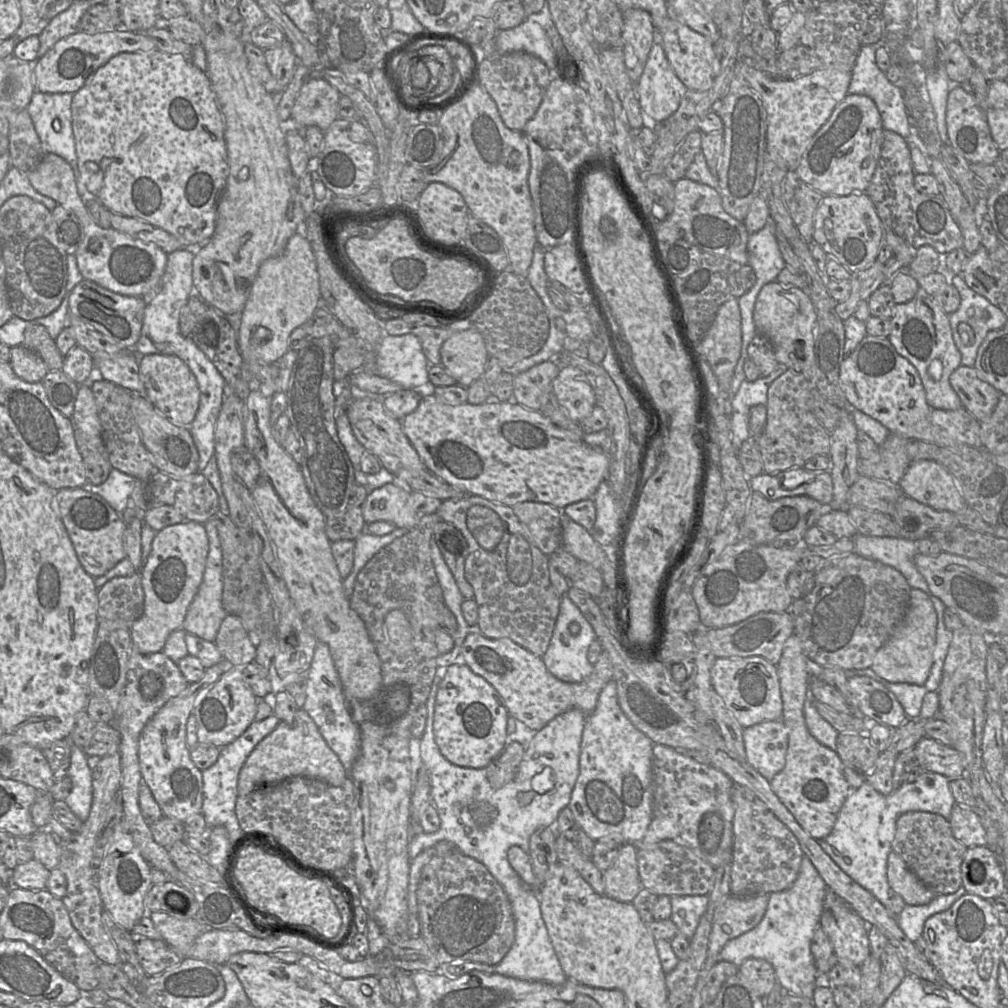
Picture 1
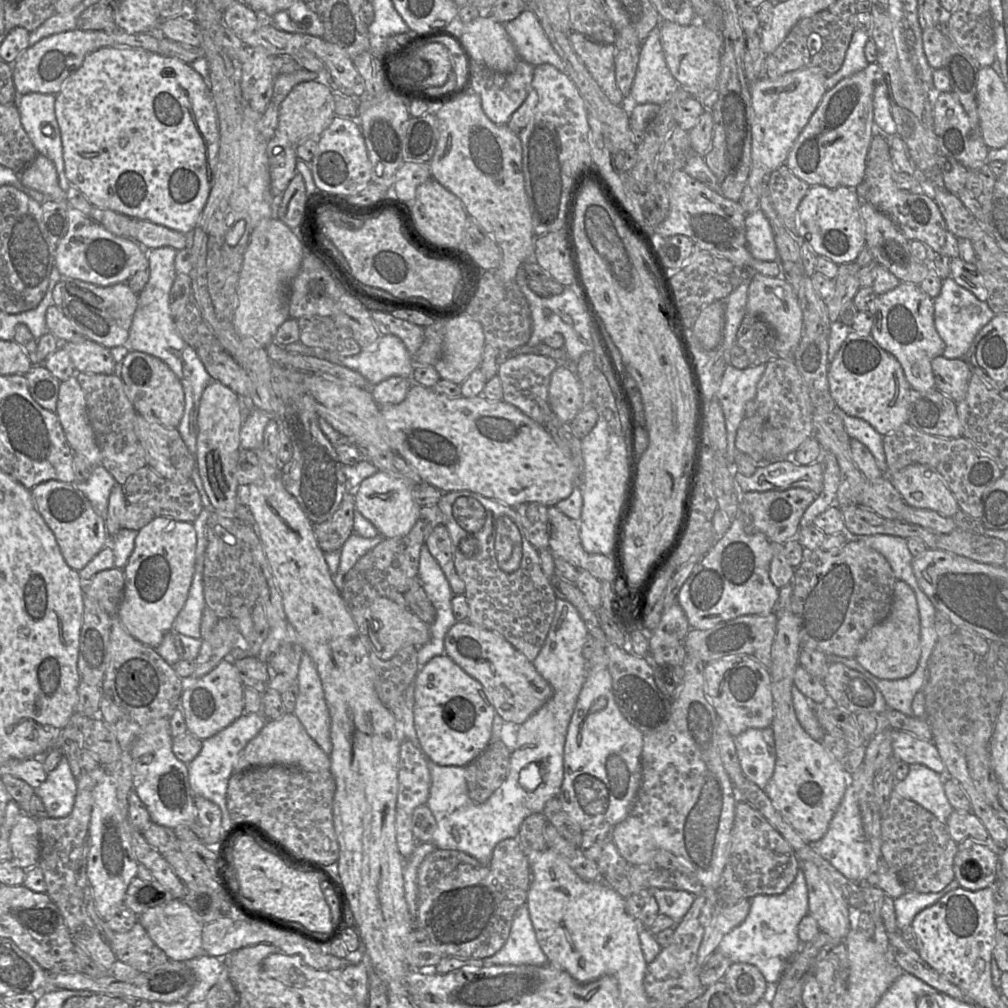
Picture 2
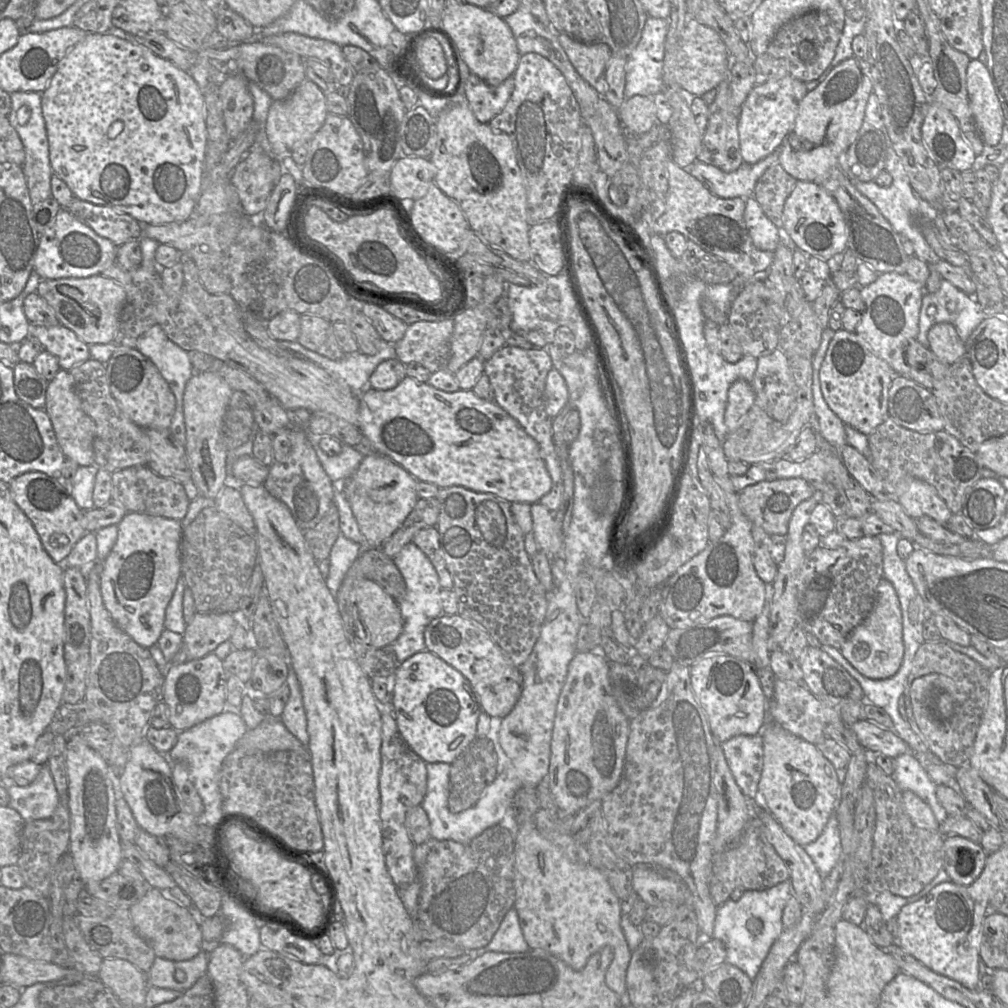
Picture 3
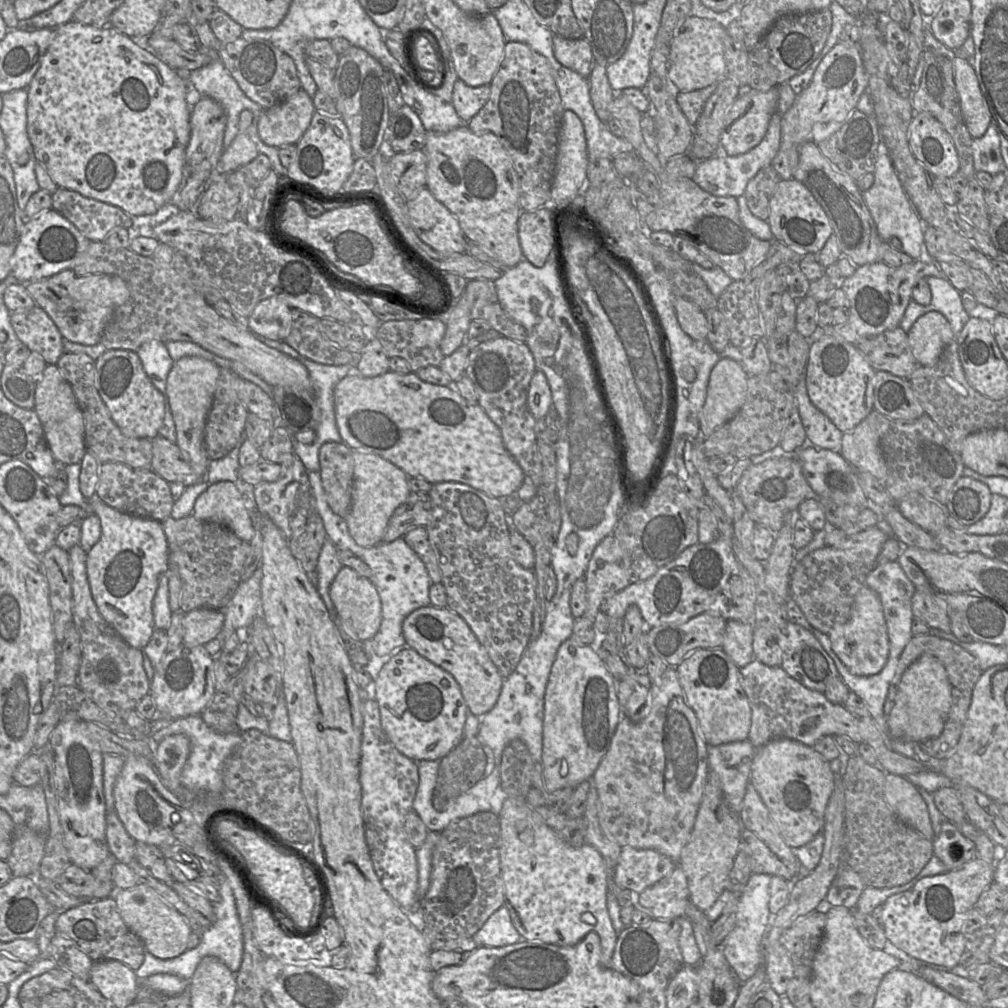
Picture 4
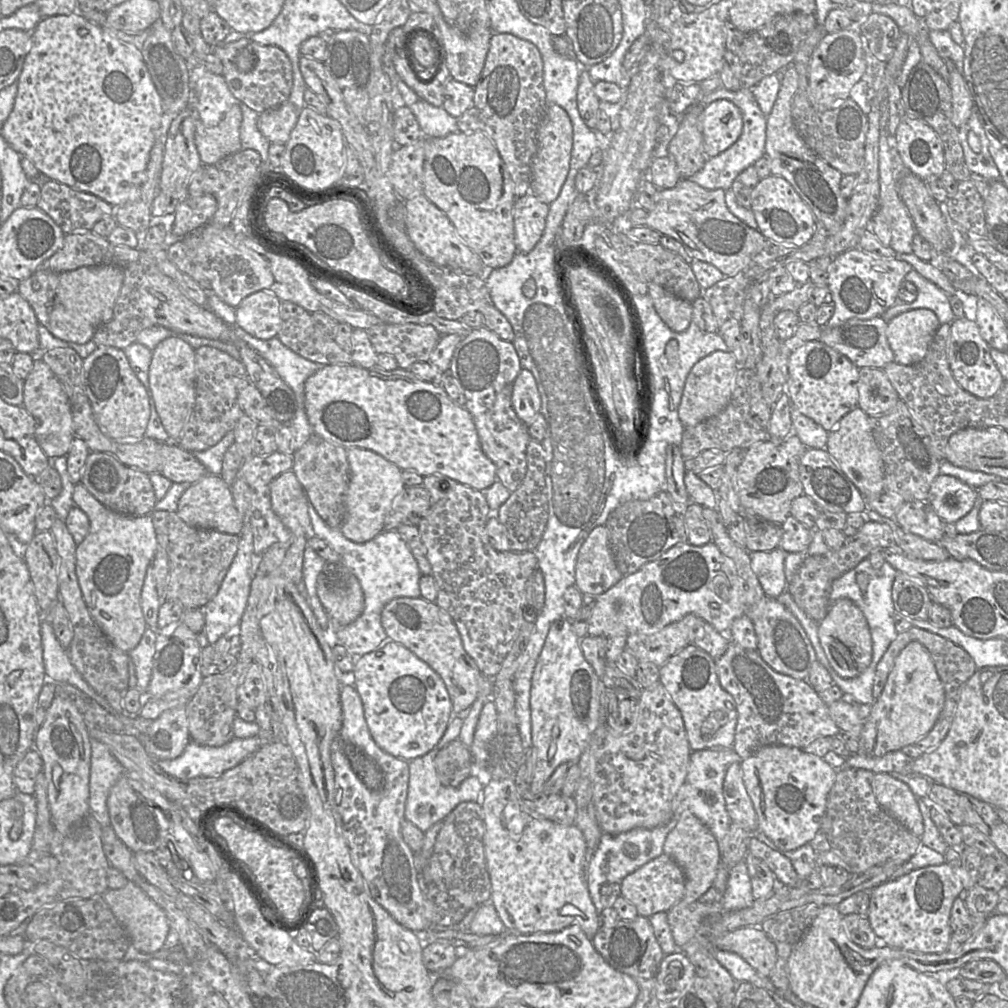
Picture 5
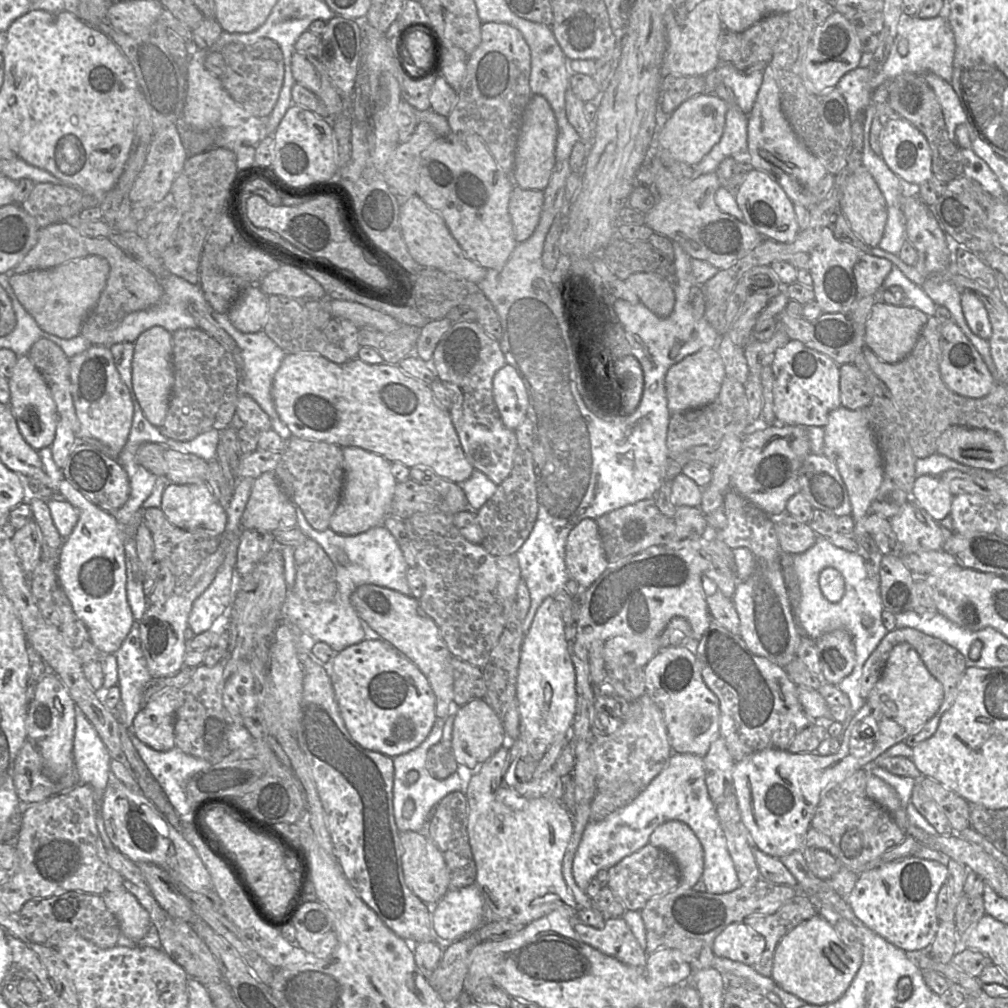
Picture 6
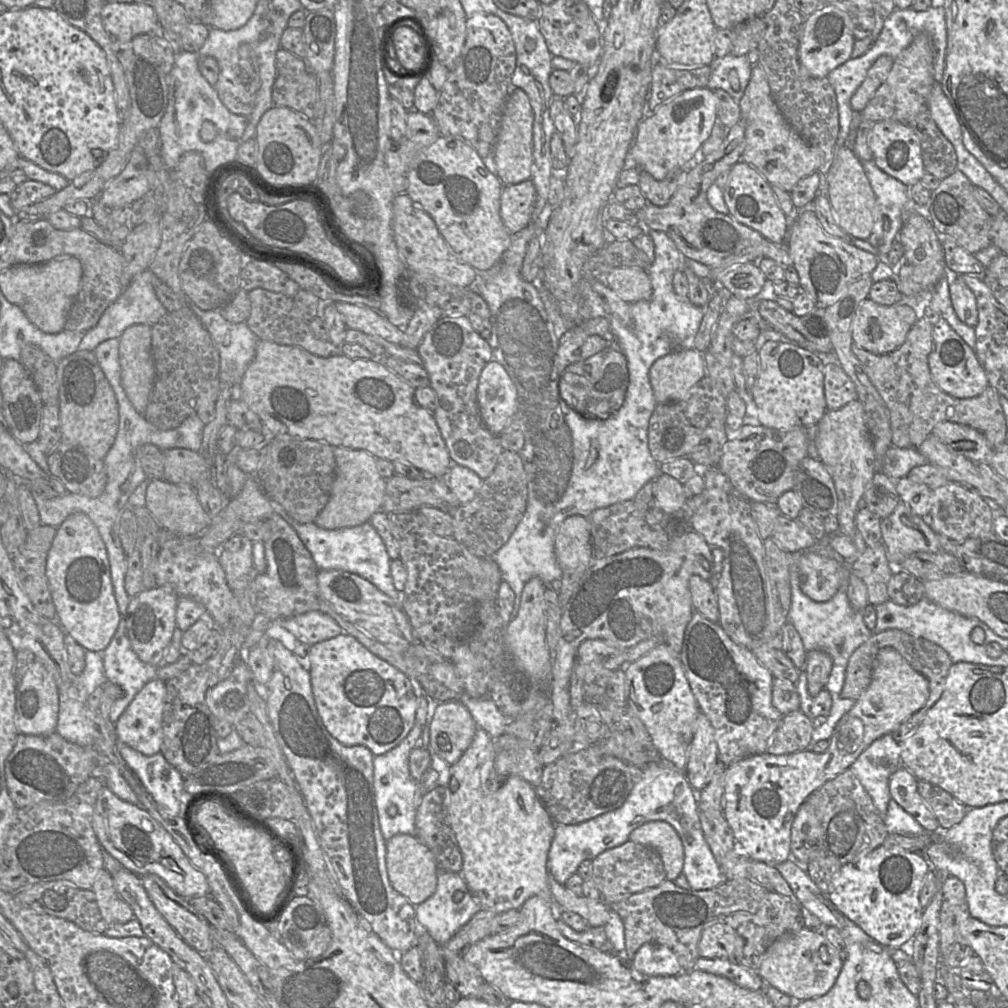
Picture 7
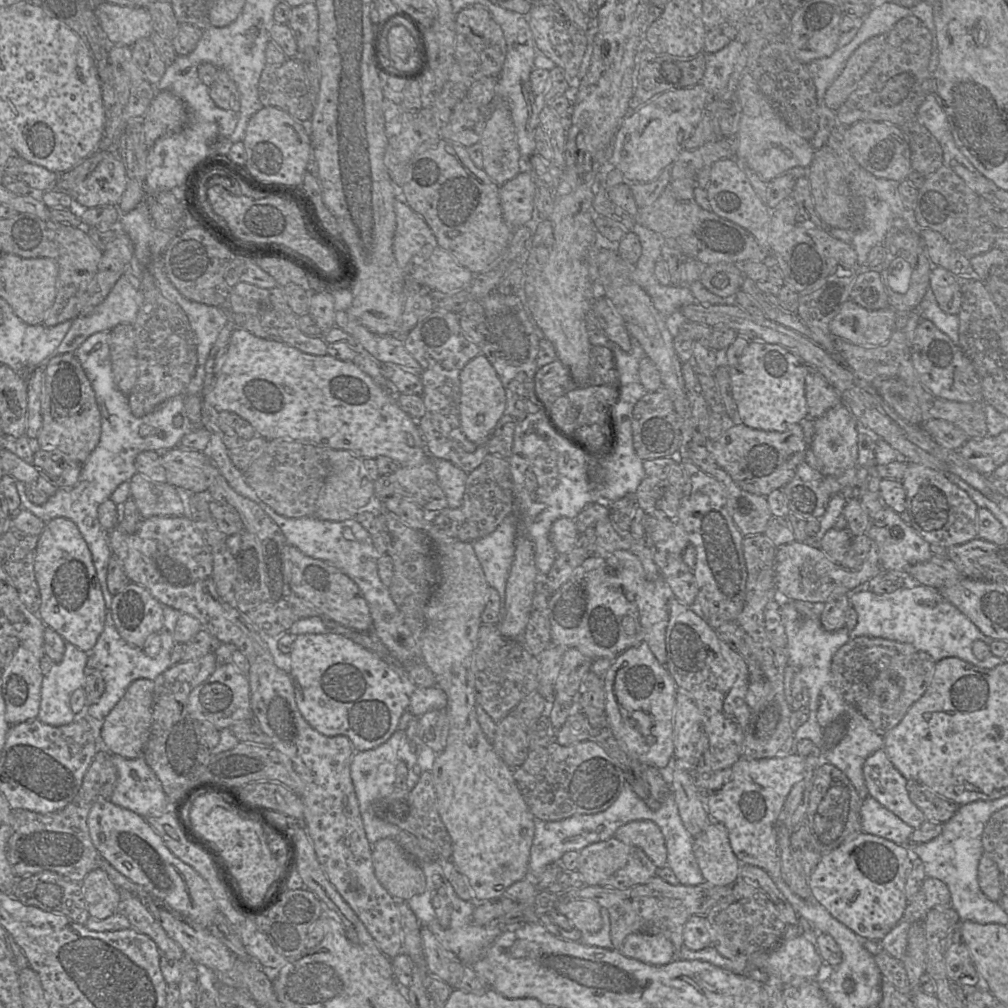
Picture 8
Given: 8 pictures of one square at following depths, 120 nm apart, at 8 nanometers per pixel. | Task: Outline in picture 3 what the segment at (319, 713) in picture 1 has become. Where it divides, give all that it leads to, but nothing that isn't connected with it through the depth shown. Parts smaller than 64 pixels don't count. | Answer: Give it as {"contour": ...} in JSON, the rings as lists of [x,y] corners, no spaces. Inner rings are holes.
{"contour":[[[290,666],[286,684],[289,687],[289,699],[280,716],[285,727],[305,746],[309,742],[309,734],[307,731],[307,718],[303,705],[300,683],[297,679],[295,671]]]}

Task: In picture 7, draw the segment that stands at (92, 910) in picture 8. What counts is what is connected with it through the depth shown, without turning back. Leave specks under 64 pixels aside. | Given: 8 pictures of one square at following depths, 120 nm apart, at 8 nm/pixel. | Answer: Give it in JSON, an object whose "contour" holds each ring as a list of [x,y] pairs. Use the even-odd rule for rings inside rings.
{"contour":[[[103,870],[97,876],[91,890],[108,926],[116,923],[125,924],[134,919],[133,910],[117,892],[113,876],[108,871]]]}

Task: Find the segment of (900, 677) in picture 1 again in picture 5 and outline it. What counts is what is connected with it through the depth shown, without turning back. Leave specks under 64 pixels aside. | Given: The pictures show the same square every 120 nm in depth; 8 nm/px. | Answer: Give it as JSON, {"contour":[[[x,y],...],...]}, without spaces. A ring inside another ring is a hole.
{"contour":[[[846,598],[833,602],[827,616],[818,625],[825,656],[840,677],[856,677],[870,666],[873,655],[871,633],[863,612],[855,603]]]}

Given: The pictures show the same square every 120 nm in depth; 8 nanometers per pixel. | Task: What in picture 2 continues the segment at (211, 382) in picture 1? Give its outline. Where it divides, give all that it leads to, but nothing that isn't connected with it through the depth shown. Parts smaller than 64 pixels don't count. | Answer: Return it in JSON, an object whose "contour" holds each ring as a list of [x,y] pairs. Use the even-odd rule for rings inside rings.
{"contour":[[[159,247],[147,250],[149,279],[138,294],[138,306],[135,311],[129,337],[126,344],[110,349],[116,363],[120,363],[129,351],[138,351],[154,356],[168,365],[180,380],[184,395],[185,409],[177,427],[184,443],[195,456],[197,450],[197,416],[204,389],[214,381],[199,358],[196,349],[187,344],[178,334],[170,308],[170,290],[177,275],[174,265],[176,250],[171,247]]]}

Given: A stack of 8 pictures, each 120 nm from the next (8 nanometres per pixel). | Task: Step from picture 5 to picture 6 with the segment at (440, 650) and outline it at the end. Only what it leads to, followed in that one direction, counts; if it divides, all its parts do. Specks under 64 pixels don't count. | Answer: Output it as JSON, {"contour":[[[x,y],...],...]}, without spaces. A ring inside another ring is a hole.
{"contour":[[[364,584],[355,589],[351,595],[351,602],[360,619],[373,631],[378,633],[382,640],[389,643],[396,650],[414,663],[428,680],[435,696],[436,717],[445,718],[453,702],[453,675],[451,671],[451,655],[437,624],[426,616],[419,607],[418,599],[406,596],[389,588]]]}

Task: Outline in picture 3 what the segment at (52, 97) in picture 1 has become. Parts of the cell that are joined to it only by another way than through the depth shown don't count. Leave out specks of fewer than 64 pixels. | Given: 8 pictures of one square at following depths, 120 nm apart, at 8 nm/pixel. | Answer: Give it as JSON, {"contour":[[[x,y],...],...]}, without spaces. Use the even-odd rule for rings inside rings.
{"contour":[[[13,92],[9,94],[11,98],[11,111],[7,117],[18,133],[25,149],[25,160],[21,168],[26,179],[30,199],[34,205],[52,197],[50,180],[53,171],[49,159],[49,144],[42,113],[41,93]]]}

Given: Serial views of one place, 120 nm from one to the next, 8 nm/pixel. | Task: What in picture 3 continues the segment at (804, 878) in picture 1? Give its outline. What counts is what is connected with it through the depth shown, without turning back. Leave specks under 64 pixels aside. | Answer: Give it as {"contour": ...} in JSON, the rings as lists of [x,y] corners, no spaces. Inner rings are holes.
{"contour":[[[790,881],[782,882],[767,890],[748,890],[743,893],[737,901],[728,900],[721,906],[717,906],[716,917],[714,921],[714,935],[713,938],[721,940],[726,947],[726,963],[736,966],[747,974],[747,976],[754,980],[757,976],[762,963],[767,957],[769,950],[777,938],[784,930],[782,923],[782,915],[784,907],[788,899],[793,895],[793,887]],[[752,920],[759,920],[761,922],[762,930],[759,935],[754,935],[746,928],[746,923]]]}

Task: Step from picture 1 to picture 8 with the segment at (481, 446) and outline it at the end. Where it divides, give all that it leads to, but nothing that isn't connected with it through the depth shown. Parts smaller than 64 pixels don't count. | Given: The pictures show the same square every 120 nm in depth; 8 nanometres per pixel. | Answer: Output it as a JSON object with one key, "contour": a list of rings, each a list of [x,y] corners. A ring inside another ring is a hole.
{"contour":[[[235,328],[226,349],[225,354],[220,359],[215,359],[214,365],[214,385],[212,390],[204,396],[204,404],[211,405],[218,412],[228,411],[237,414],[248,421],[256,430],[258,436],[270,441],[278,438],[290,438],[297,442],[312,444],[314,446],[325,447],[334,450],[345,450],[356,457],[376,459],[379,456],[386,456],[396,461],[401,466],[414,467],[421,465],[429,458],[432,458],[425,445],[418,425],[419,419],[413,419],[405,413],[397,403],[397,395],[393,395],[387,390],[378,386],[367,374],[350,361],[340,361],[329,355],[316,356],[306,354],[287,344],[257,337],[250,332]]]}

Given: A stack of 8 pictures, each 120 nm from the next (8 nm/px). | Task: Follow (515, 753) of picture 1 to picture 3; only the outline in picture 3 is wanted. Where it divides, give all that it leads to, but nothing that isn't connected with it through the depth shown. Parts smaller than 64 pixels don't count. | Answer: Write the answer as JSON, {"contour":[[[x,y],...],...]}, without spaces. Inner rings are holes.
{"contour":[[[475,738],[450,764],[448,808],[452,813],[472,807],[497,777],[498,755],[492,740]]]}

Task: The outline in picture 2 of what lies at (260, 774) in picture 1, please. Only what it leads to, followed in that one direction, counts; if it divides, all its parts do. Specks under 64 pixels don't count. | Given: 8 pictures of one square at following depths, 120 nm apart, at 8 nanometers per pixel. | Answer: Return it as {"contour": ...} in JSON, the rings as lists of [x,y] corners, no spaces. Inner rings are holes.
{"contour":[[[292,712],[279,719],[267,719],[262,730],[239,754],[235,772],[270,765],[283,765],[307,772],[323,772],[330,769],[330,757],[311,738],[299,718]]]}

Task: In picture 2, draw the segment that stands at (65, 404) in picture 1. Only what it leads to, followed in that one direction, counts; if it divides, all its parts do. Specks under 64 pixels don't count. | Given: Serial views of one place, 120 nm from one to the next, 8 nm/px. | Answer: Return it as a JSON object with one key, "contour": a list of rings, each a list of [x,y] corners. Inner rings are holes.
{"contour":[[[33,365],[24,377],[32,398],[42,408],[56,413],[61,381],[43,365]]]}

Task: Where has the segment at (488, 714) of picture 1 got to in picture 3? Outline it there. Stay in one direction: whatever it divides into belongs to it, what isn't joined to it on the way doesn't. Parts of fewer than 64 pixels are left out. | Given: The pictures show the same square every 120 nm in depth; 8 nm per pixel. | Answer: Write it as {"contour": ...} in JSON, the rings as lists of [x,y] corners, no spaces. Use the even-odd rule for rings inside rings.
{"contour":[[[428,650],[399,664],[394,674],[391,709],[401,737],[425,763],[447,764],[476,738],[477,721],[482,713],[469,681]]]}

